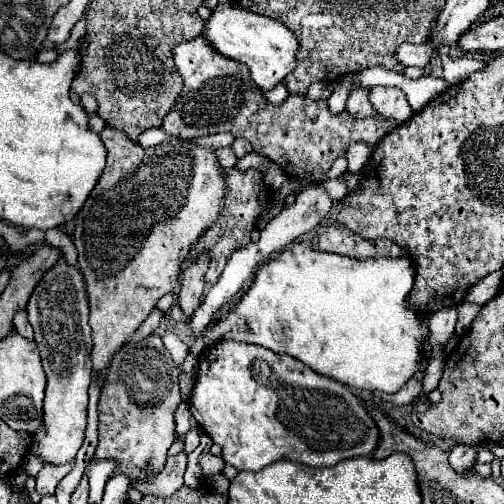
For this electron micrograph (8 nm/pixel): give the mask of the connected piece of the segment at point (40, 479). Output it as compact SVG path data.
M74 460L68 464L62 464L62 466L58 466L58 464L44 466L36 476L36 492L40 496L52 496L58 482L72 470L72 466L74 466Z

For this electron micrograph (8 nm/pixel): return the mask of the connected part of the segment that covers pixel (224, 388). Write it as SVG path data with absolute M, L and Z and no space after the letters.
M218 340L216 344L212 344L210 348L206 348L200 358L198 358L198 368L196 368L196 376L194 376L194 388L192 392L188 394L188 408L192 412L192 416L196 418L196 422L200 424L200 428L216 442L222 446L222 456L226 458L228 464L232 464L234 468L238 470L252 470L252 472L258 472L262 468L266 468L268 464L276 462L276 460L294 460L294 462L302 462L302 464L308 464L308 466L314 466L314 468L330 468L330 466L336 466L338 462L342 460L348 460L348 458L356 458L356 456L366 456L370 454L374 448L376 448L376 442L378 442L378 428L376 424L372 422L372 418L368 416L364 404L340 382L332 380L332 378L326 378L318 372L314 372L310 366L298 362L296 358L288 356L288 354L276 354L272 350L266 350L262 346L254 346L254 344L248 344L248 342L236 342L236 340Z

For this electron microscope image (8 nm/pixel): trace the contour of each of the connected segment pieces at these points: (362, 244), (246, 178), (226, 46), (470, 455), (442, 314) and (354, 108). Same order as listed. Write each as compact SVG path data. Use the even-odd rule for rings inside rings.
M330 224L318 238L318 246L324 252L334 252L350 258L378 258L378 256L408 256L408 250L392 240L376 238L366 240L342 224Z
M234 166L234 168L224 168L222 174L224 174L226 188L228 188L226 198L224 198L224 208L222 208L220 216L216 218L216 222L200 236L198 244L188 252L188 258L186 258L186 262L188 262L190 254L198 254L198 250L204 250L204 248L210 250L210 270L206 272L208 284L214 284L220 278L220 274L234 250L250 244L250 232L254 230L256 218L262 212L262 206L268 198L268 190L266 190L262 174L258 170L254 170L254 168L240 170Z
M236 2L218 4L206 22L204 34L218 52L238 62L244 62L250 68L252 80L262 90L272 90L296 68L296 54L300 48L296 34L280 20L248 12Z
M458 444L458 446L454 446L450 450L450 466L454 466L460 472L470 470L472 464L474 464L474 460L476 460L476 448Z
M456 306L440 308L440 310L432 312L428 318L428 322L430 322L430 346L438 346L438 344L444 346L450 340L450 336L454 334L456 320L458 320Z
M356 86L348 98L346 110L356 116L356 118L376 118L378 112L374 110L370 102L370 88L366 86Z

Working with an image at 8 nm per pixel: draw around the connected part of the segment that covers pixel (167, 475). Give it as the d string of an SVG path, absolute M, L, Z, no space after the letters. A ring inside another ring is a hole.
M180 452L178 456L168 456L168 462L164 470L160 472L160 480L156 478L154 482L142 482L140 492L144 495L154 495L162 498L172 496L180 486L182 486L182 476L186 472L186 462L188 454Z

